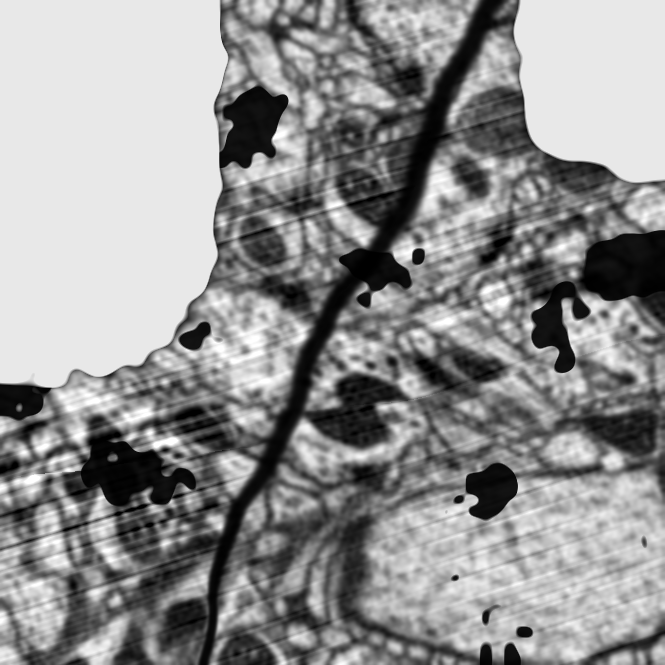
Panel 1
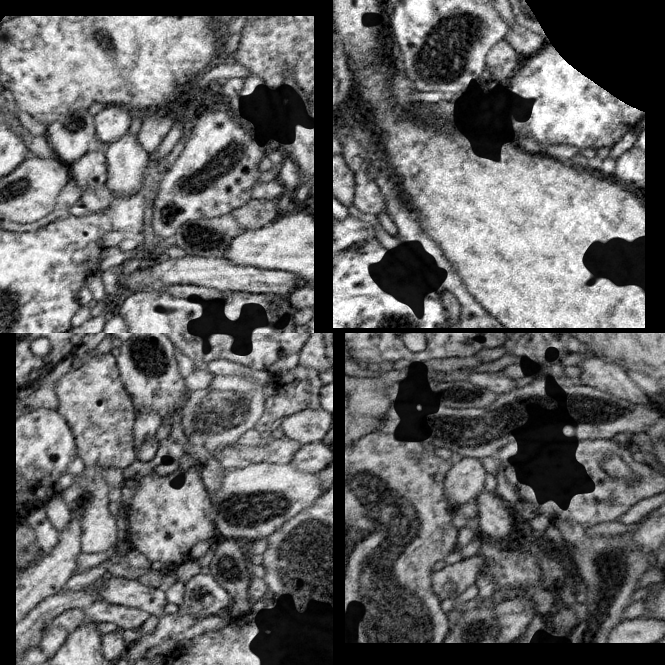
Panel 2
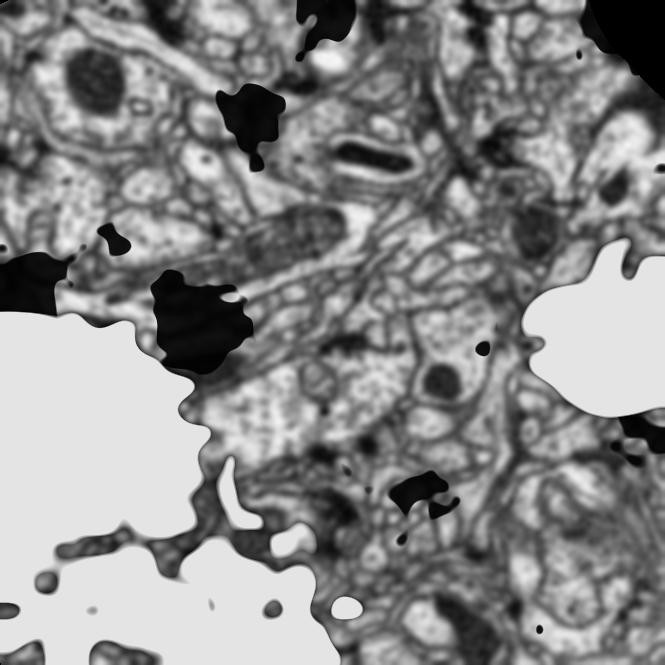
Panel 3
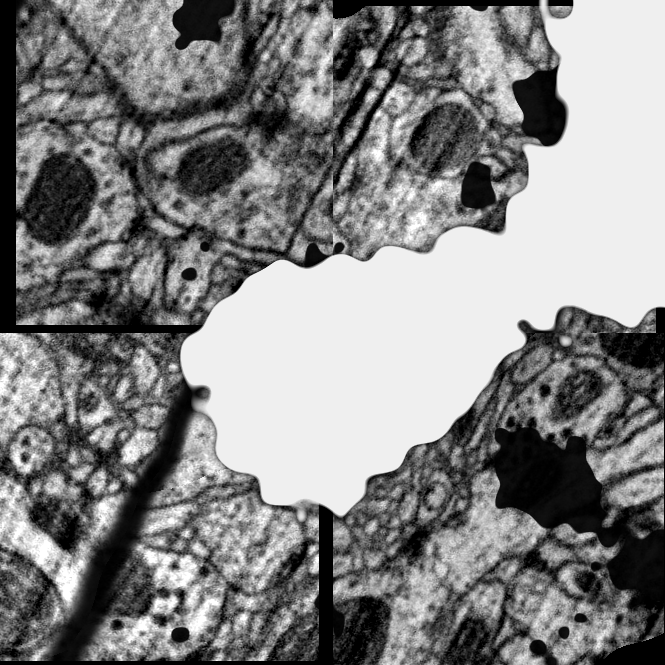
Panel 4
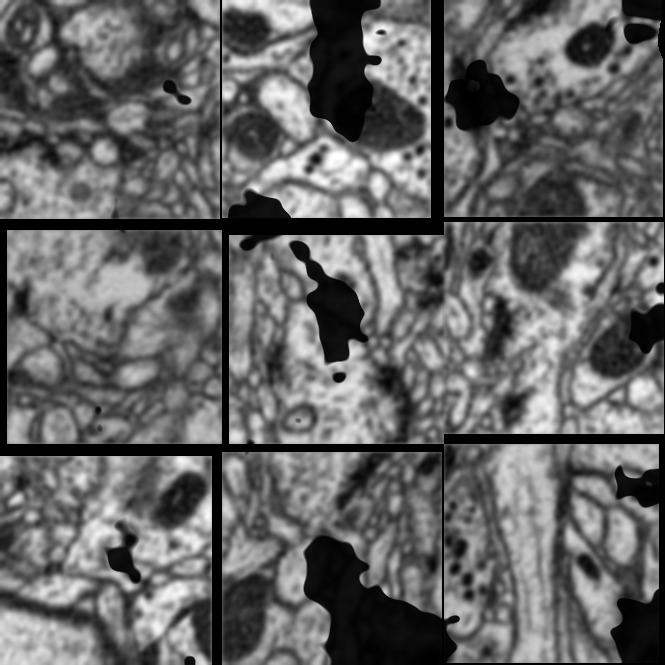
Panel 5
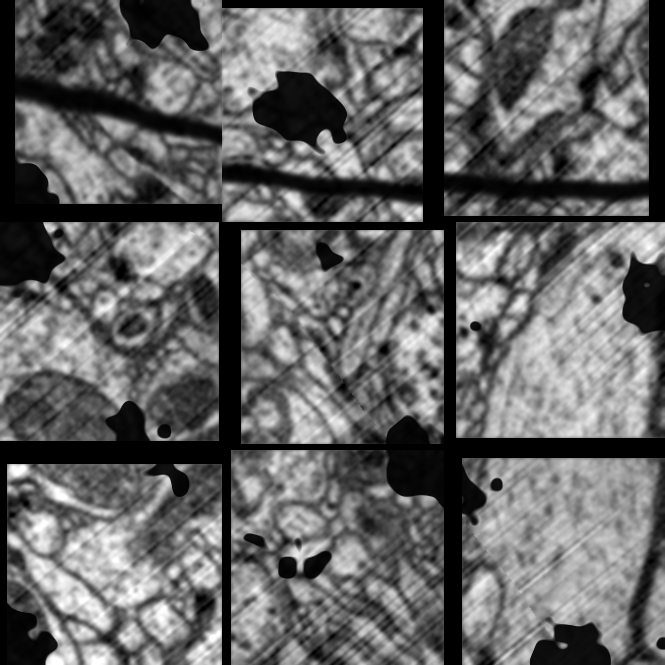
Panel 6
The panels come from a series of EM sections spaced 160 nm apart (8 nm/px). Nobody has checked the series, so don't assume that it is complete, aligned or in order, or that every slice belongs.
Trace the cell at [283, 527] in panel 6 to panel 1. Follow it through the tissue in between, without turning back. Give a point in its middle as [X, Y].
[495, 298]

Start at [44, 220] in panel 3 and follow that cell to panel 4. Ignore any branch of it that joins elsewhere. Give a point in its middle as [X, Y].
[54, 192]

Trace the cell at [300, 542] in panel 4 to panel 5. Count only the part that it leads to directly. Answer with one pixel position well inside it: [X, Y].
[430, 273]

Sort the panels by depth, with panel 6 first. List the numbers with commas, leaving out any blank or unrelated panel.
6, 2, 1, 4, 5, 3

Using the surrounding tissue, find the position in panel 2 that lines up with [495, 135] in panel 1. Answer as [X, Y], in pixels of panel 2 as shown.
[399, 612]

